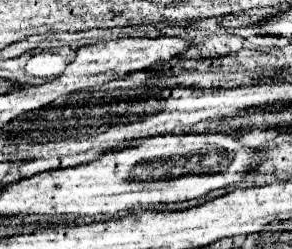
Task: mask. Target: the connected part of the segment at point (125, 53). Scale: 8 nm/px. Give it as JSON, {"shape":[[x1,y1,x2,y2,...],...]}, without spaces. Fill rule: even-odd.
{"shape":[[123,37,123,39,113,39,113,41,101,41,95,45,85,45,77,49,75,59,67,65,67,95,79,89,89,89,103,85,111,79,123,77,131,71,141,71,149,69,157,61,167,61,179,53,183,53,189,47,189,41,183,41,179,37]]}

